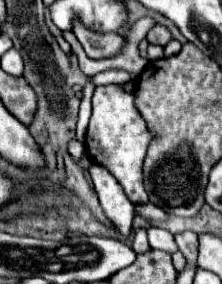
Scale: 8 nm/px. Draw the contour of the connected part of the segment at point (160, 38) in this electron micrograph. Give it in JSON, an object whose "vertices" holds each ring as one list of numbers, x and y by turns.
{"vertices":[[155,24,155,26,149,30,147,40,149,40,149,42,153,42,153,44,161,44,161,46,165,46,165,44,171,40,171,32,169,32,165,26]]}

